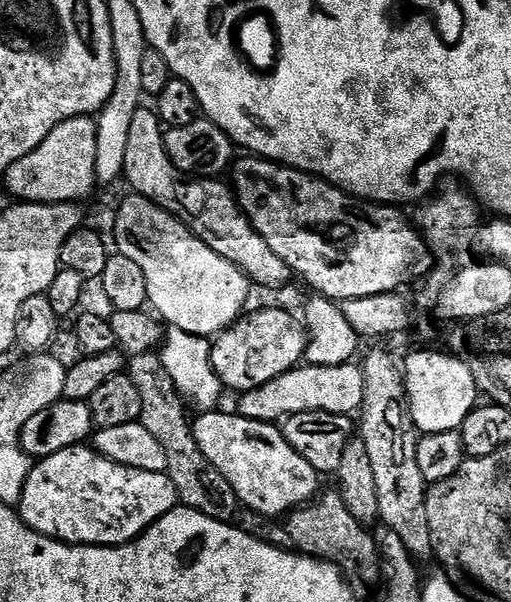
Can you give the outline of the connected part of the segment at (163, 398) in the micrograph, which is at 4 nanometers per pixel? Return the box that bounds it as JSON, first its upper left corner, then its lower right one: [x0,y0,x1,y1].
[128,353,240,523]

